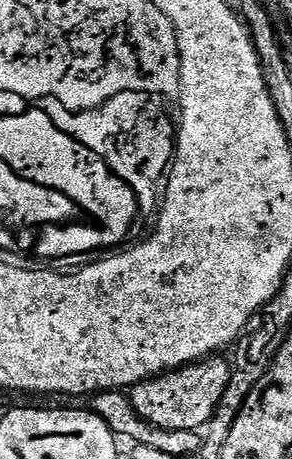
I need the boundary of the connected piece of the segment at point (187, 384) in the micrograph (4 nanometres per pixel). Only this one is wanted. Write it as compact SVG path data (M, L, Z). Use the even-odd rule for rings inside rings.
M213 354L195 364L185 364L182 368L174 368L163 376L153 376L135 384L130 389L130 399L134 410L148 424L166 430L186 430L195 432L203 429L207 421L214 415L222 400L232 368L229 361L220 354Z

